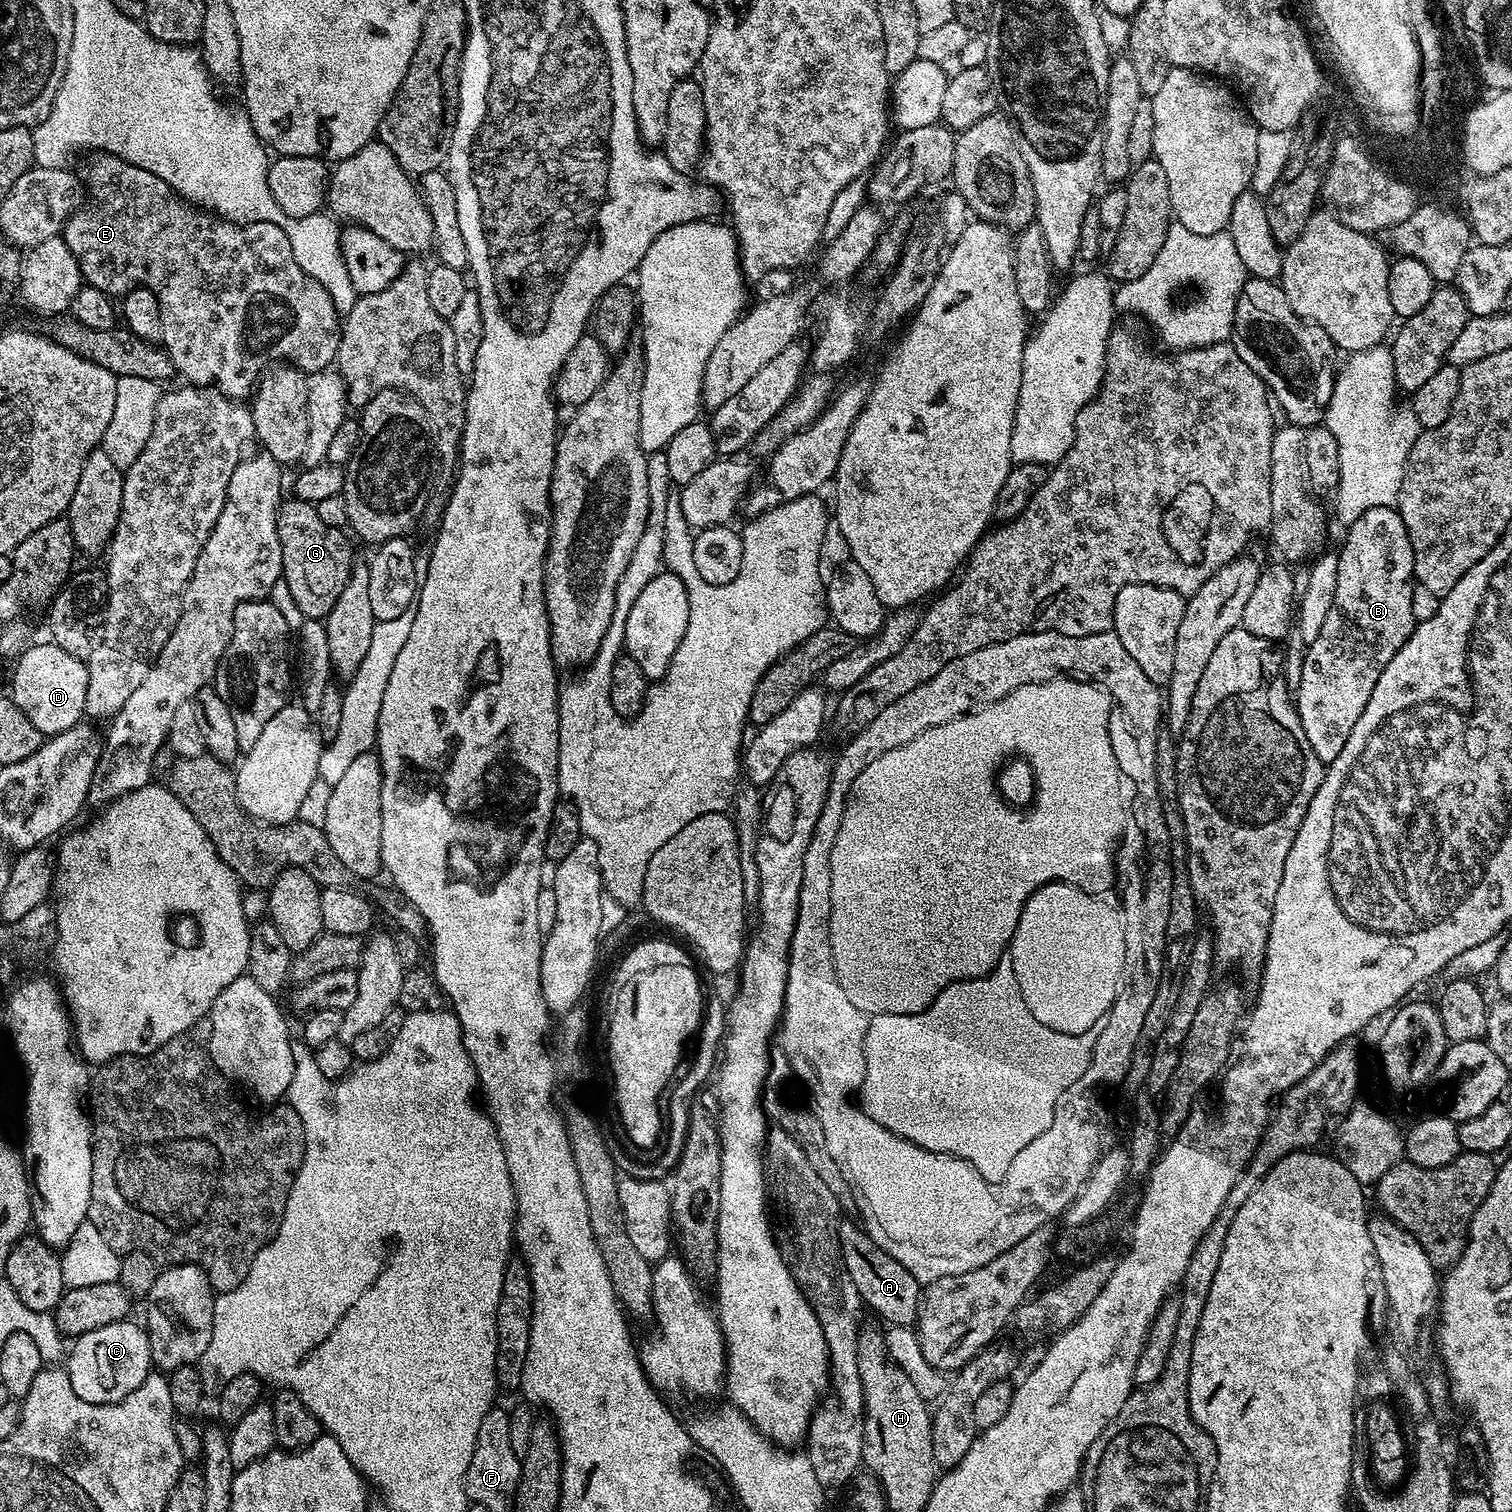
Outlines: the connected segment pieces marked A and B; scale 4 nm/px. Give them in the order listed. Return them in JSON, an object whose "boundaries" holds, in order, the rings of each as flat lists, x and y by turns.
{"boundaries":[[[844,1218,840,1221,838,1240,842,1242,842,1258,846,1262,846,1270,850,1270,850,1278,854,1286,858,1286,858,1294,865,1305,868,1304,885,1320,885,1325,894,1324,915,1325,916,1317,920,1315,920,1298,922,1285,920,1281,898,1262,855,1219]],[[1376,506,1374,510,1366,510,1358,522,1347,525,1345,532,1348,533,1344,536,1344,545,1338,548,1338,586,1334,586,1334,602,1318,638,1307,645,1301,684,1294,690,1294,703,1302,730,1306,730,1310,747,1325,766,1338,758,1354,722,1358,722,1362,710,1366,710,1366,702,1370,702,1370,694,1378,678,1382,678,1386,662,1398,654,1418,623,1412,609,1416,574,1414,550,1410,546,1410,534,1406,534,1406,522,1402,522,1399,511,1395,507]]]}

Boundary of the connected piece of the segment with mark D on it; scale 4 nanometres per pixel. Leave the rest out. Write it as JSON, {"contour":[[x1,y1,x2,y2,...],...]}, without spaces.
{"contour":[[34,644,25,647,15,661,17,664,12,672,10,699,47,738,70,730,85,719,88,665,85,661,66,654,66,650,62,650,57,644]]}

